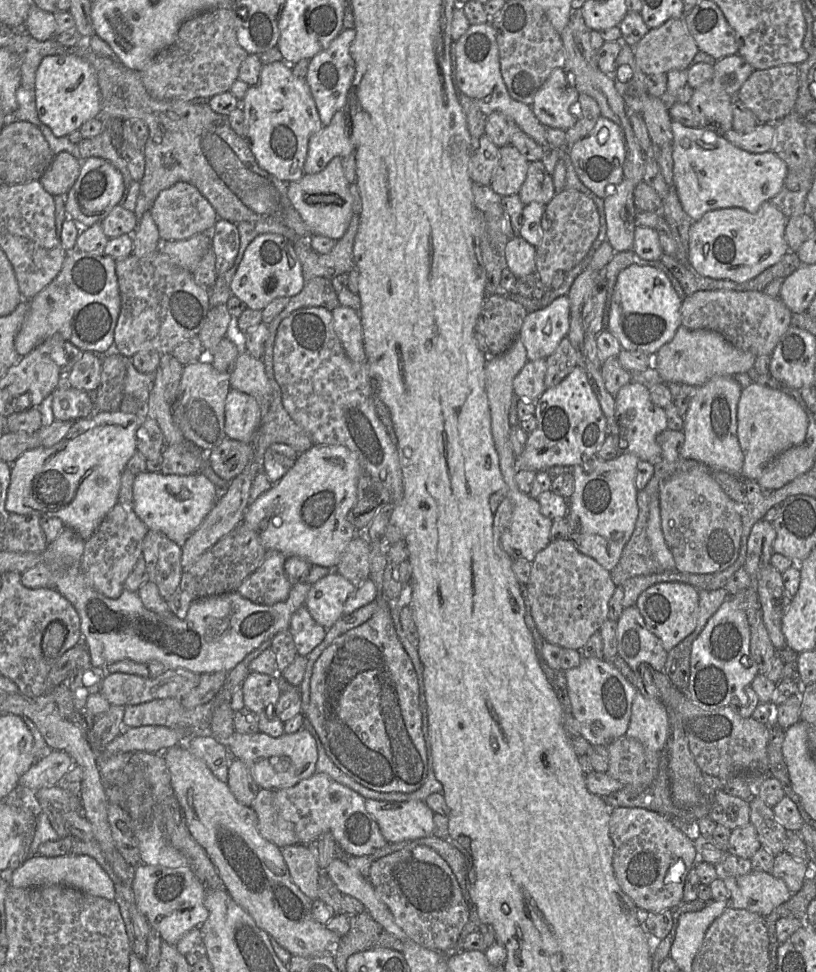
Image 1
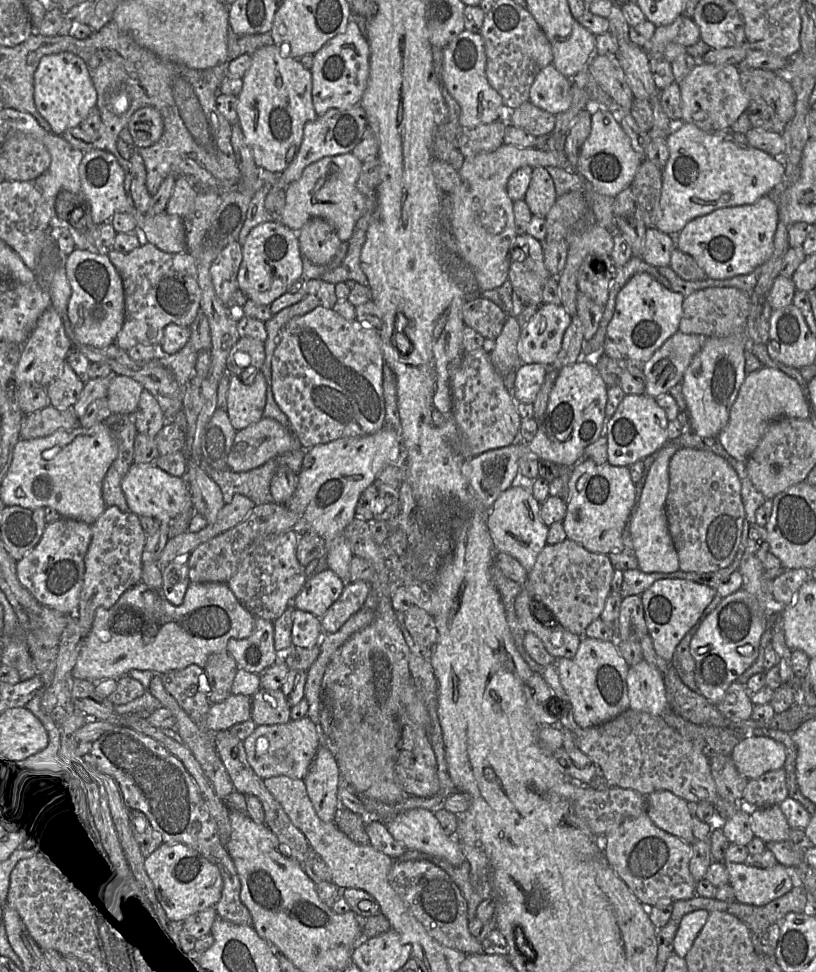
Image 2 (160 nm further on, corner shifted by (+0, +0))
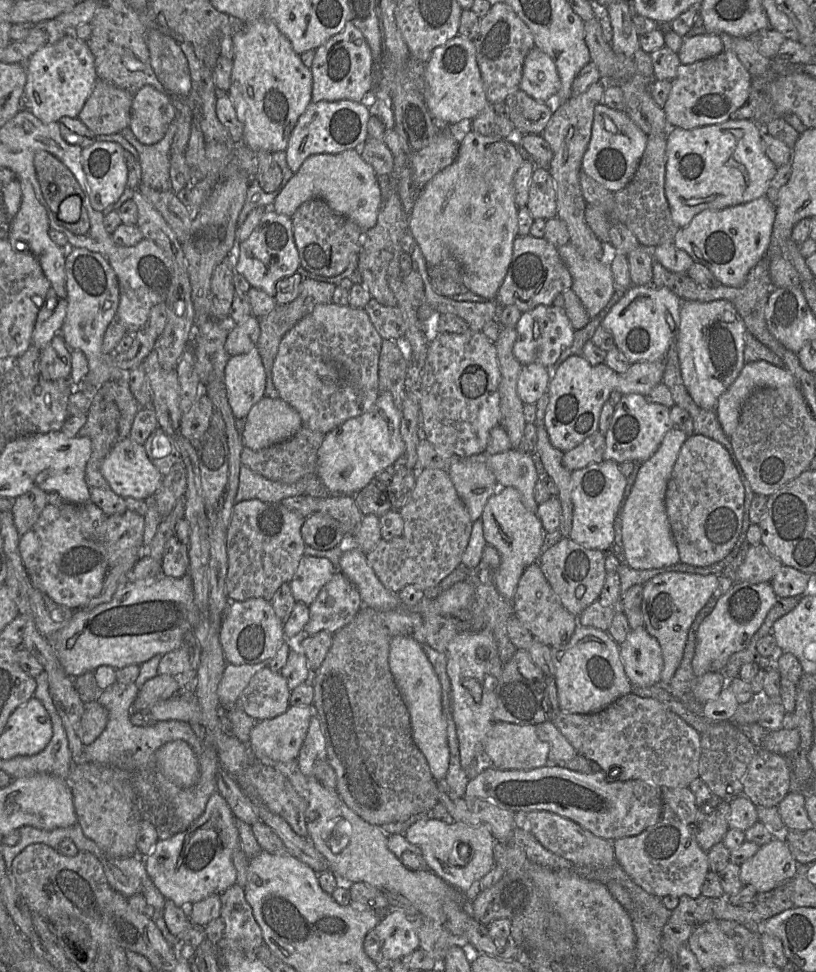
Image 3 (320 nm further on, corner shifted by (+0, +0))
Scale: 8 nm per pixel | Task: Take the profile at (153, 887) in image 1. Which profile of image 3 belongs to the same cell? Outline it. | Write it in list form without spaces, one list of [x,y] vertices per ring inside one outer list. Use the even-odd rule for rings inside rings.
[[[215,791],[204,813],[186,830],[158,840],[154,852],[146,858],[146,869],[166,899],[173,901],[179,907],[188,907],[211,895],[222,894],[236,883],[237,870],[233,863],[233,853],[239,848],[240,838],[236,818],[225,798]]]

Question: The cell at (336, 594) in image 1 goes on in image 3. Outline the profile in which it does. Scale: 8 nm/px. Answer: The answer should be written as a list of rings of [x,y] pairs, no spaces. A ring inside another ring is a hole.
[[[303,555],[289,582],[296,602],[312,604],[321,588],[336,572],[337,569],[328,559]]]

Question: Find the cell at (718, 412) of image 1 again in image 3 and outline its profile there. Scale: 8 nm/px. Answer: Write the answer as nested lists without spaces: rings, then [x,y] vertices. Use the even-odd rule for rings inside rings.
[[[682,300],[676,337],[678,359],[685,387],[699,407],[716,410],[719,397],[738,377],[745,364],[746,331],[744,320],[728,300]]]

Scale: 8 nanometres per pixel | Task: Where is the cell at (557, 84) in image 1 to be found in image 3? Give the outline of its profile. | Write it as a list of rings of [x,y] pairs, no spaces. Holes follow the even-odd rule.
[[[533,47],[525,57],[520,90],[543,103],[553,103],[560,90],[560,78],[554,62],[537,47]]]

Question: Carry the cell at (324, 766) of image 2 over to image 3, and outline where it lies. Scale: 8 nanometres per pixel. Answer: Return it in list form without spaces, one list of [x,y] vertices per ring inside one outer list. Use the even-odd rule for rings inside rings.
[[[313,713],[297,763],[302,774],[316,778],[315,769],[322,761],[327,761],[326,739],[321,728],[320,719],[316,713]]]

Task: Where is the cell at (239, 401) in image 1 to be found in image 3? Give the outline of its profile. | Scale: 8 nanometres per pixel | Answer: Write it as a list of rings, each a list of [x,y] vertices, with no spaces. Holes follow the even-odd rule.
[[[257,347],[229,358],[225,385],[234,417],[246,418],[253,405],[265,396],[266,373]]]

